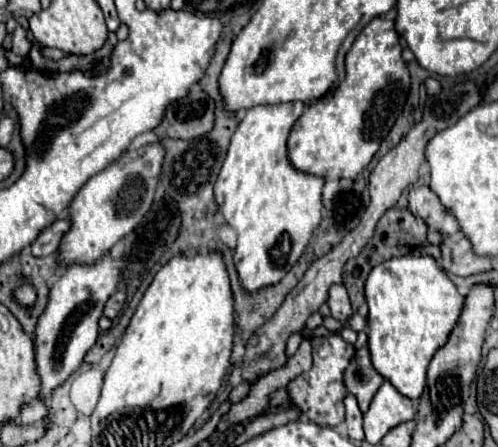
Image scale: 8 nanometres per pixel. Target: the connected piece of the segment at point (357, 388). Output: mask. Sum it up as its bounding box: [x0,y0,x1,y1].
[344,347,384,413]

